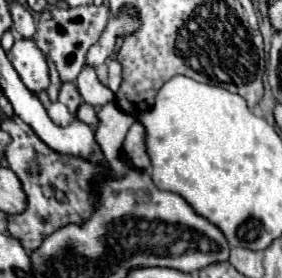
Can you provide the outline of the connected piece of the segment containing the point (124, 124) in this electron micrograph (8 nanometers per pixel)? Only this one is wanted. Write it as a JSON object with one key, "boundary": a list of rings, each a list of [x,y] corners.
{"boundary":[[[113,102],[97,108],[97,118],[99,118],[99,124],[95,128],[95,140],[103,152],[109,168],[117,176],[125,176],[129,166],[125,164],[125,160],[121,156],[121,148],[123,148],[125,134],[129,130],[129,126],[135,122],[135,118],[131,114],[125,114],[123,110],[119,110]]]}

